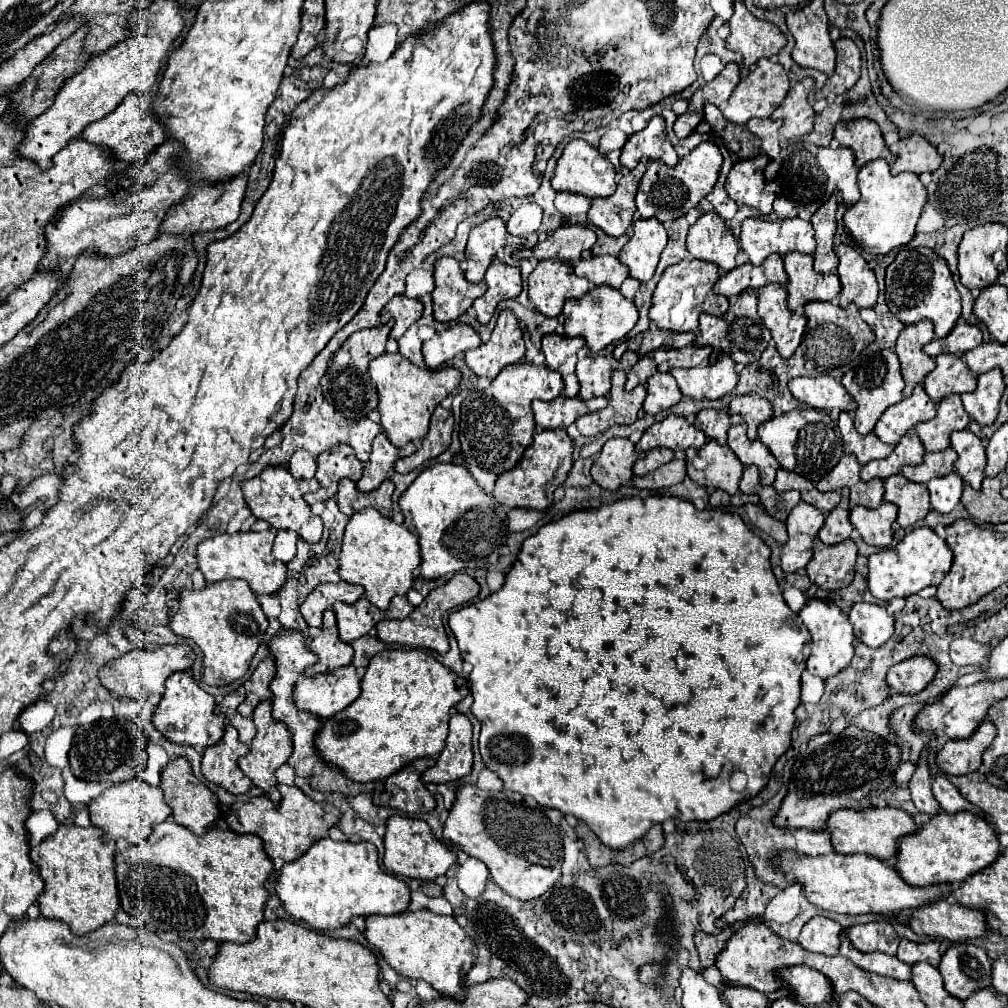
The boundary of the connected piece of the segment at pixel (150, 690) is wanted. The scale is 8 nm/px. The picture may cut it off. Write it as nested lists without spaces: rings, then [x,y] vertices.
[[[175,644],[175,646],[157,646],[155,650],[131,650],[119,658],[109,660],[99,670],[101,684],[117,698],[139,698],[149,694],[161,694],[165,690],[165,680],[177,670],[189,670],[195,660],[195,652],[189,644]]]

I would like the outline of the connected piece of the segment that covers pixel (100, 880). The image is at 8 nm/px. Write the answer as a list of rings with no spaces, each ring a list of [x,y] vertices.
[[[61,824],[55,834],[33,846],[29,856],[39,866],[39,874],[45,882],[45,890],[37,898],[41,916],[63,920],[77,936],[111,922],[119,906],[113,854],[115,840],[105,840],[103,828],[99,826],[81,828],[75,824]]]

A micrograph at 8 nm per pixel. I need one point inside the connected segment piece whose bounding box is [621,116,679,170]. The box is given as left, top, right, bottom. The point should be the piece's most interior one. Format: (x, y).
(652, 143)

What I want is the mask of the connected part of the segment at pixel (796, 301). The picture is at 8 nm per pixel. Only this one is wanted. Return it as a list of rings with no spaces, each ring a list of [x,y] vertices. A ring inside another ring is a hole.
[[[791,252],[783,256],[785,260],[785,272],[789,276],[789,298],[787,304],[795,312],[807,302],[813,300],[825,300],[825,302],[837,302],[841,284],[837,276],[825,276],[813,270],[813,256]],[[835,282],[835,284],[833,284]]]

